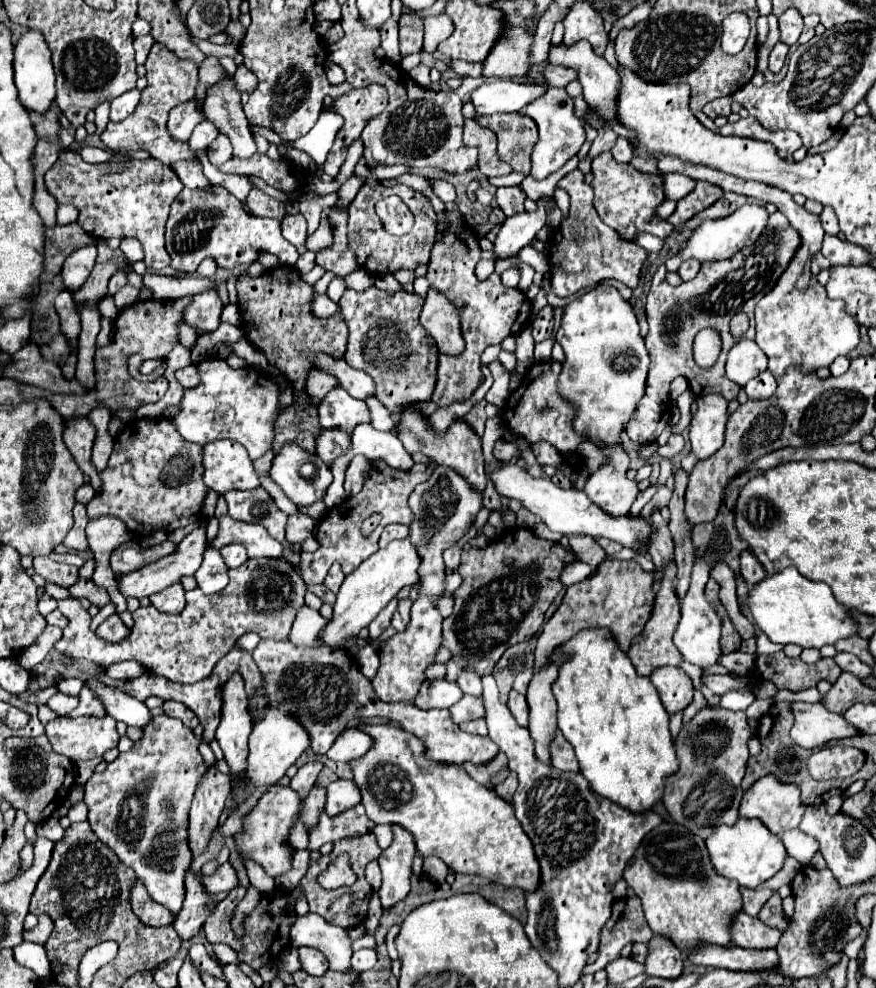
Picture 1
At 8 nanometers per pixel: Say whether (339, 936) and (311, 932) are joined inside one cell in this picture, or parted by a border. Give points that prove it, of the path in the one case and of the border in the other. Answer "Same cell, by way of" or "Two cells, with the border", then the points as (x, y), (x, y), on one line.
Same cell, by way of (326, 929)

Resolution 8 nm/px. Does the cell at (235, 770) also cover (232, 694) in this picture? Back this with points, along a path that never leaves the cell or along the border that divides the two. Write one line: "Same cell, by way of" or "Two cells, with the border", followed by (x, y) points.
Same cell, by way of (231, 749)

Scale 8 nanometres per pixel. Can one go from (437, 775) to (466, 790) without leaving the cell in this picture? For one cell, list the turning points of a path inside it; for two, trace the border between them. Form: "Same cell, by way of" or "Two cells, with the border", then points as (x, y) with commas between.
Same cell, by way of (446, 788)

